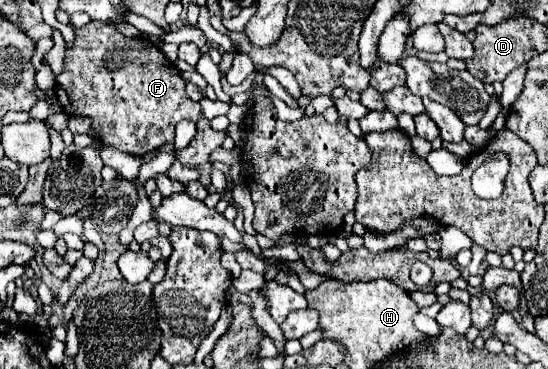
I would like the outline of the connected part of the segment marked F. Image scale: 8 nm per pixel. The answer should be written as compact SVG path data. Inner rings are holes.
M95 20L83 28L73 28L75 42L67 48L63 60L63 72L55 76L55 94L61 110L67 116L87 116L97 132L101 144L113 146L121 152L145 156L163 144L175 142L175 126L181 120L197 122L201 114L199 102L193 102L185 92L185 80L175 64L171 64L163 52L147 38L127 38L109 24L97 24Z

